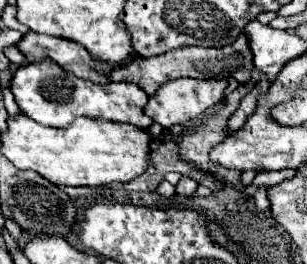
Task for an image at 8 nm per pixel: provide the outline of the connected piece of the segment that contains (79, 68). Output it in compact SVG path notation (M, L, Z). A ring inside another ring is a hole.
M27 32L19 40L17 48L33 64L37 60L49 58L57 62L65 72L75 74L77 78L83 78L83 80L97 82L97 84L107 84L109 82L107 74L115 68L113 64L93 60L93 56L89 56L89 52L81 48L81 44L73 40L61 40L57 36Z

